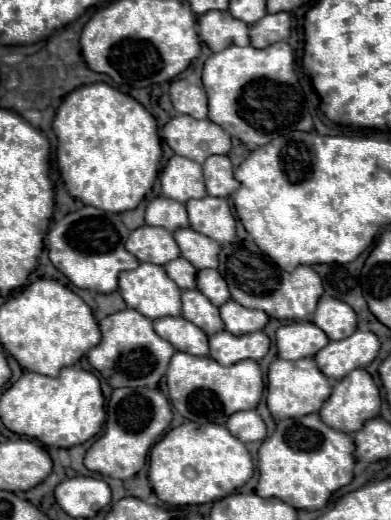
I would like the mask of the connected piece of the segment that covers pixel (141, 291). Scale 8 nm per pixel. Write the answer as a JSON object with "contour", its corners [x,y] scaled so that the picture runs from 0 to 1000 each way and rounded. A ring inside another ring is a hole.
{"contour":[[[368,504],[348,519],[312,523],[302,546],[322,588],[348,592],[384,615],[455,608],[465,596],[465,558],[440,546],[414,512]]]}

